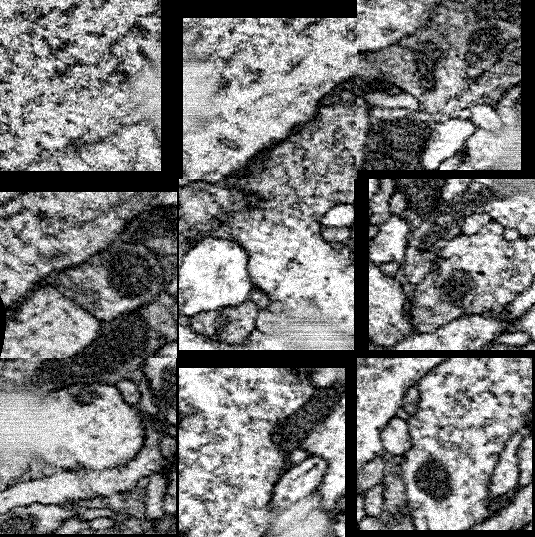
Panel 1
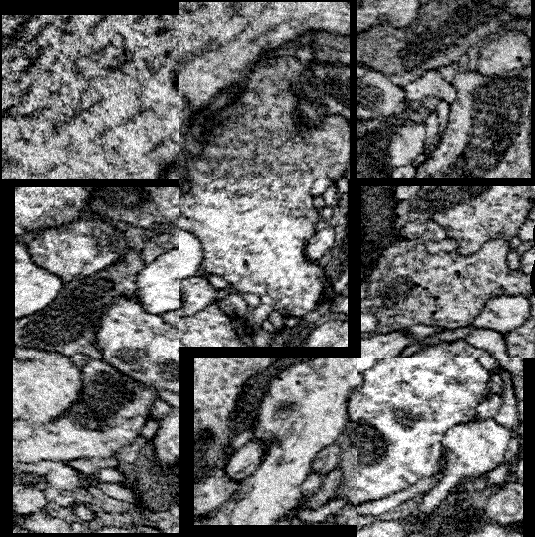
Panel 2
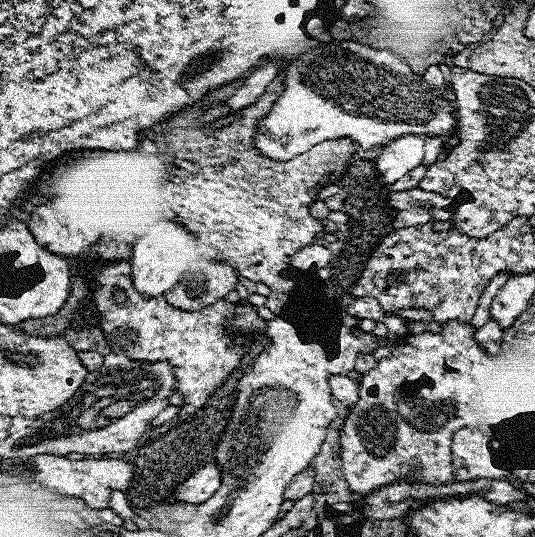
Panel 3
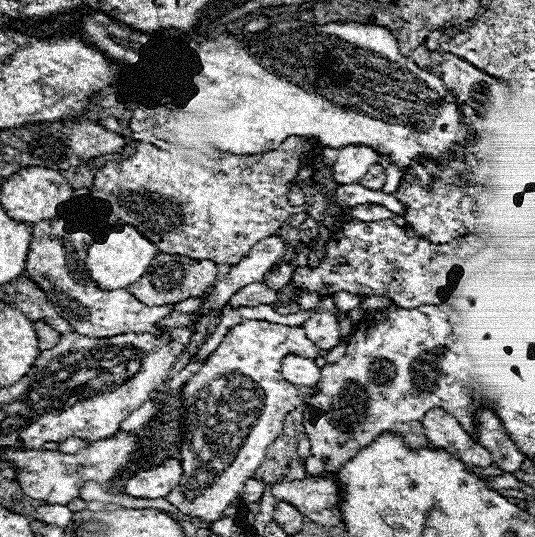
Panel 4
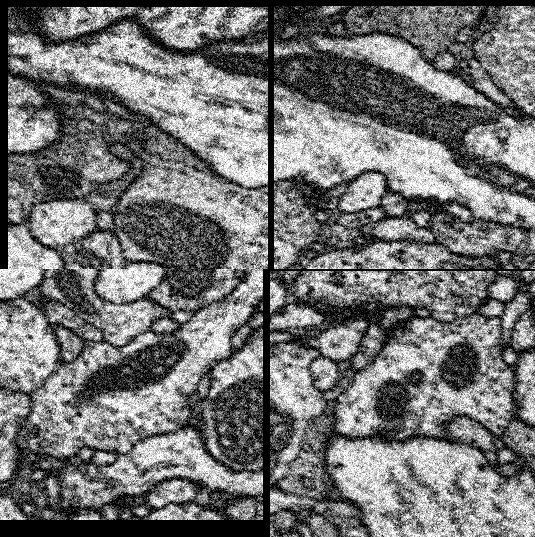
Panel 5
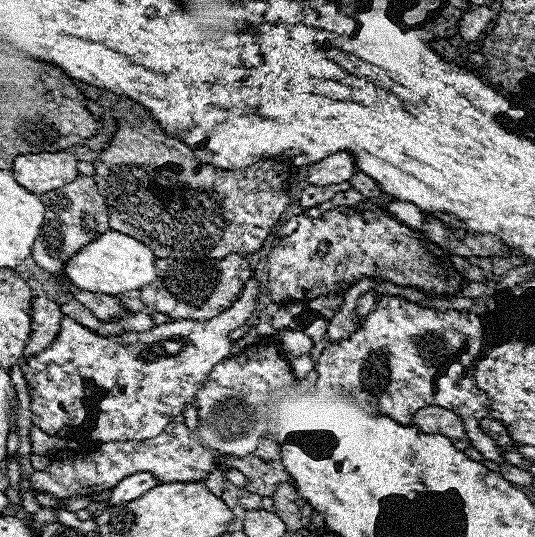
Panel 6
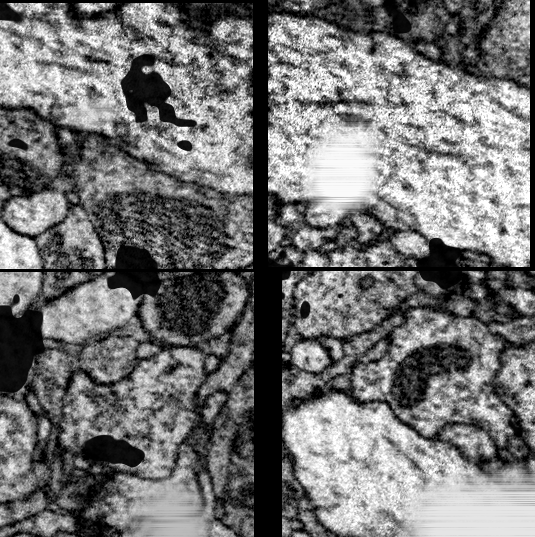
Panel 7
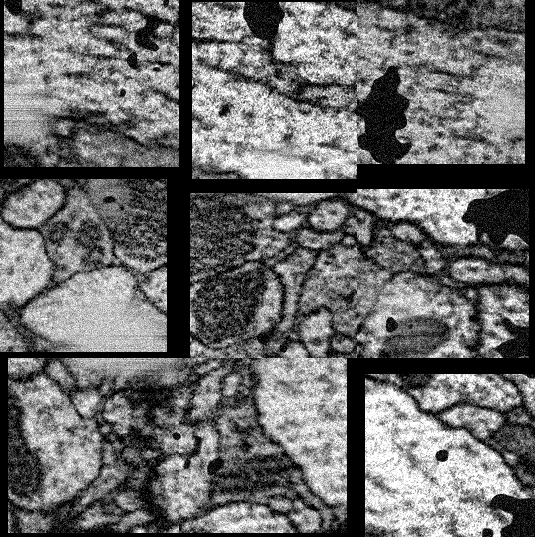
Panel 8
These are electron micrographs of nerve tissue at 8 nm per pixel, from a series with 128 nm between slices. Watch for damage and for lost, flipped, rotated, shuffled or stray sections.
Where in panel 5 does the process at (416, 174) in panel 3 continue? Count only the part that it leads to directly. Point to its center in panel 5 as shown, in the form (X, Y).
(395, 205)

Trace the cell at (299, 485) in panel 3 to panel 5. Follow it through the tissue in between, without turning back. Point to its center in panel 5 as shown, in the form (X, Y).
(285, 520)

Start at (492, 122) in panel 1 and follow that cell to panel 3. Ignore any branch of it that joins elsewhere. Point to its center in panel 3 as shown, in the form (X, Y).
(435, 78)

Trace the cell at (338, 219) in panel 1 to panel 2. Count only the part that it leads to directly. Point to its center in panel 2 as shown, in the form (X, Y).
(321, 185)

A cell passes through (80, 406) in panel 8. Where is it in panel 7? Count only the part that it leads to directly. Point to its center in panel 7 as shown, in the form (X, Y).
(44, 425)

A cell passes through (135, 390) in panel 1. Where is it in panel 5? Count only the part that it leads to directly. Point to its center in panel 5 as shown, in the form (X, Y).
(70, 345)

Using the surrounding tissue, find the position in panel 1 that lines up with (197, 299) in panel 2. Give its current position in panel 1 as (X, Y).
(246, 323)

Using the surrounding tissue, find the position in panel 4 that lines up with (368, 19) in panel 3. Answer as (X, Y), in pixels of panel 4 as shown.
(349, 9)

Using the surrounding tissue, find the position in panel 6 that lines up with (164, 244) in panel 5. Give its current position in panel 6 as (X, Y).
(150, 218)

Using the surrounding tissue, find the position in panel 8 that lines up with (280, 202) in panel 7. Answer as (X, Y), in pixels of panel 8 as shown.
(295, 202)

